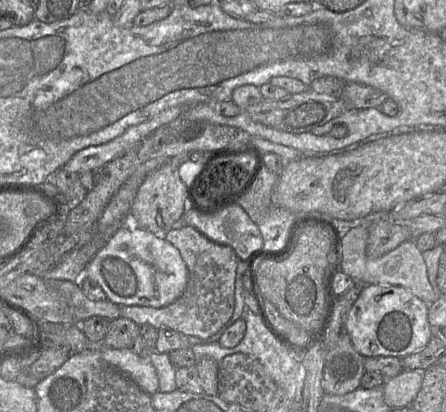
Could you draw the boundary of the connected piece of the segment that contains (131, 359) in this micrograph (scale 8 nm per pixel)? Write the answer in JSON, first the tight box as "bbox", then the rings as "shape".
{"bbox":[94,344,159,395],"shape":[[[102,344],[94,346],[108,364],[126,375],[143,391],[149,395],[159,391],[157,372],[149,358],[142,358],[129,348],[114,349]]]}

